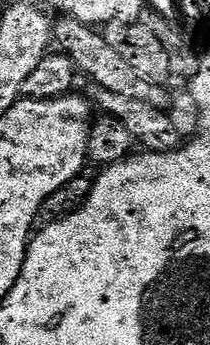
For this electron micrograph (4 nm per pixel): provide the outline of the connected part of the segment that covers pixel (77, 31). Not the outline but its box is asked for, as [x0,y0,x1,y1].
[52,16,171,111]

